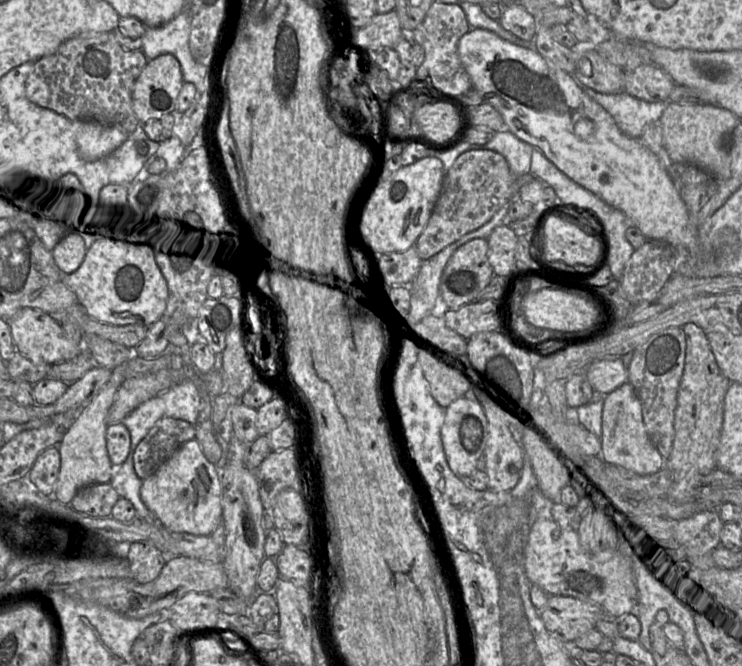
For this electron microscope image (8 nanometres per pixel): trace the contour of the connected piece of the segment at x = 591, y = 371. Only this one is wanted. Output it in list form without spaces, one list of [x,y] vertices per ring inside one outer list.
[[[621,357],[605,358],[586,368],[587,378],[595,391],[608,395],[628,382],[628,368]]]

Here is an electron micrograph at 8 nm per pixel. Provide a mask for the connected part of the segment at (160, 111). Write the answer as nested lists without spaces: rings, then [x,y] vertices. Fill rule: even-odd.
[[[164,54],[148,60],[132,93],[132,107],[139,121],[145,123],[174,112],[183,84],[181,66],[176,57]]]

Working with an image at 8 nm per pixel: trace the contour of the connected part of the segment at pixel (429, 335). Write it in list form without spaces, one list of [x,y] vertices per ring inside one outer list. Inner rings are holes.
[[[440,293],[431,314],[425,316],[414,327],[414,334],[424,345],[434,345],[452,355],[467,353],[468,339],[447,327],[444,314],[449,310]]]

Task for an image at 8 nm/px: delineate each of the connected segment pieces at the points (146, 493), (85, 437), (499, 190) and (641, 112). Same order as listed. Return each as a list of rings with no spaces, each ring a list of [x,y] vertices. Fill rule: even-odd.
[[[196,439],[185,442],[151,477],[142,480],[141,499],[151,514],[168,531],[206,536],[222,523],[221,482],[214,464],[203,454]]]
[[[113,368],[110,380],[102,387],[97,396],[82,409],[59,444],[61,466],[54,497],[61,503],[70,503],[83,487],[97,483],[110,483],[114,474],[114,466],[110,461],[106,445],[107,413],[113,405],[118,388],[125,380],[122,370]]]
[[[474,149],[459,155],[445,172],[441,193],[425,229],[415,243],[421,260],[431,258],[463,235],[486,224],[514,195],[518,195],[521,185],[533,178],[531,173],[516,177],[506,159],[492,150]]]
[[[582,86],[585,93],[600,104],[615,120],[620,130],[631,138],[640,138],[645,126],[658,121],[667,105],[667,102],[647,102],[624,92],[618,94],[604,94]]]

